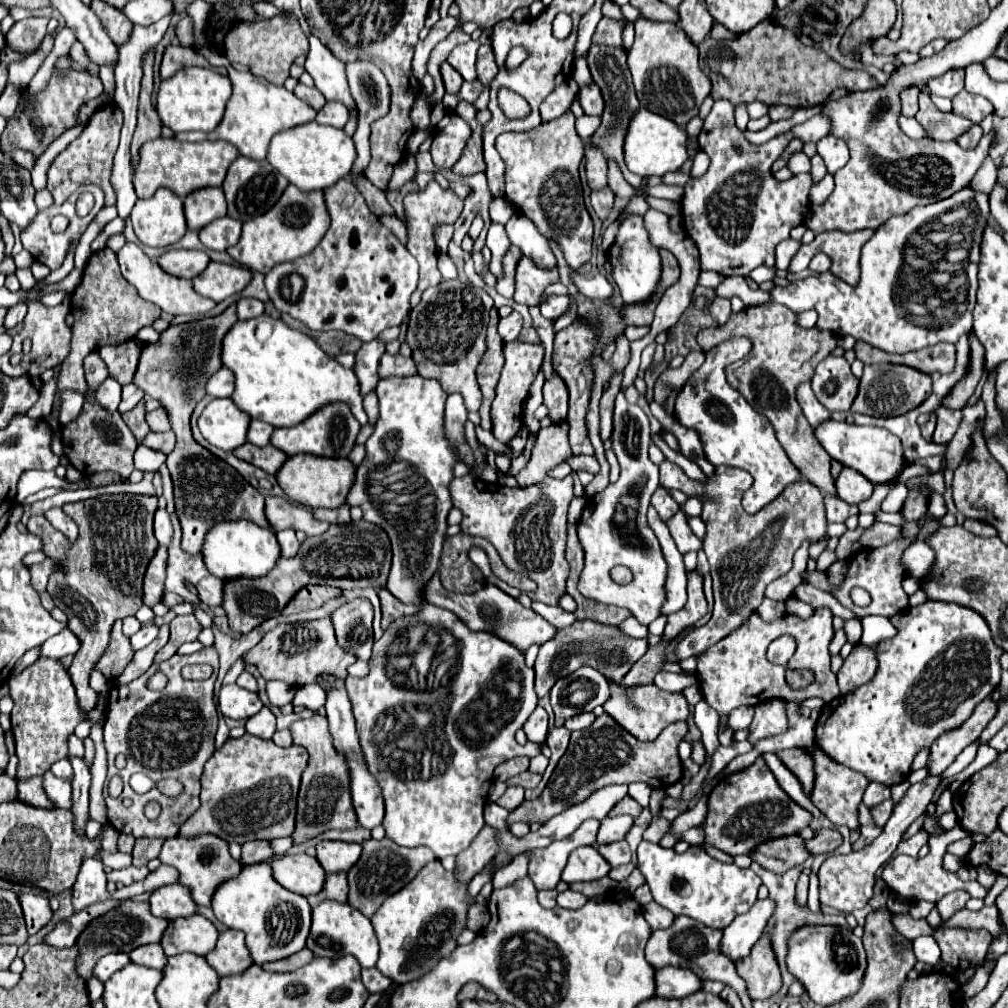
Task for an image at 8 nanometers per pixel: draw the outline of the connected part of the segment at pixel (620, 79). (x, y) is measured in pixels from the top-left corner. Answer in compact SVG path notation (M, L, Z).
M591 45L589 49L589 69L593 75L595 85L601 89L603 93L603 101L605 101L605 111L601 117L601 125L599 129L591 135L591 145L595 145L597 149L601 149L605 161L615 161L621 171L623 177L633 185L639 187L641 185L641 177L633 175L627 165L623 165L623 137L627 135L627 125L631 123L633 113L639 109L639 101L635 97L635 89L633 89L633 81L631 81L631 73L627 67L627 53L623 49L615 49L615 47L599 47L599 45Z

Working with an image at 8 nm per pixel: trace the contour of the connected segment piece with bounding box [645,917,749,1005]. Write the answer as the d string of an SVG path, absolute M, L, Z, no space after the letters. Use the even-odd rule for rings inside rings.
M675 917L671 927L651 933L649 943L645 947L645 957L655 969L663 969L667 965L687 967L701 979L721 981L741 995L743 1005L749 1005L749 997L745 993L745 981L737 975L733 961L725 953L721 953L721 935L723 935L721 929L707 929L705 925L699 925L699 921L691 921L691 917Z

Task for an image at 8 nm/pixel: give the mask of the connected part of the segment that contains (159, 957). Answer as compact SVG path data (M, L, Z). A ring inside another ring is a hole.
M157 943L143 945L135 951L131 951L129 957L137 965L145 965L145 967L153 967L153 969L163 969L167 965L167 955L163 953L163 947Z

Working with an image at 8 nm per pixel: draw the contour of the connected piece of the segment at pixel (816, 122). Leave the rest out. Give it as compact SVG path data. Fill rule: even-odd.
M717 99L711 113L705 119L705 127L699 135L699 147L711 157L711 165L707 173L699 179L689 179L685 185L685 193L681 199L681 215L685 233L697 243L701 255L701 269L703 271L717 271L725 277L729 275L749 275L759 265L775 265L775 245L789 237L789 231L803 223L805 213L809 211L809 189L813 185L811 173L793 175L789 181L775 181L771 177L771 163L775 157L783 153L787 143L793 137L801 141L819 141L831 129L831 119L827 115L815 115L813 119L805 121L803 125L793 127L789 133L783 133L763 145L753 145L745 139L745 131L735 125L735 107L727 99ZM733 147L741 147L741 155L735 153Z

